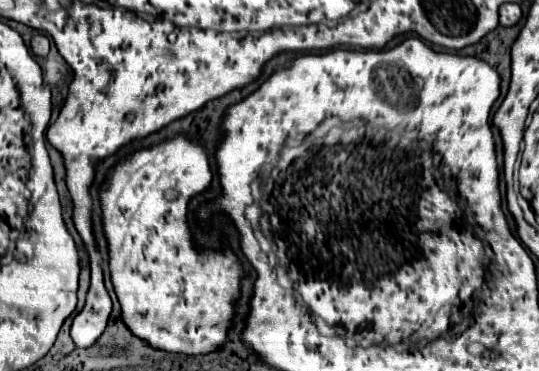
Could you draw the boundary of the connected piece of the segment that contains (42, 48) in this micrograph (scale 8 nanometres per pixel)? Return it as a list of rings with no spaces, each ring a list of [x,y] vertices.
[[[38,34],[38,36],[34,36],[34,38],[32,38],[30,48],[32,48],[32,52],[34,52],[36,56],[46,56],[46,54],[48,54],[48,50],[50,50],[50,40],[48,40],[46,36]]]

